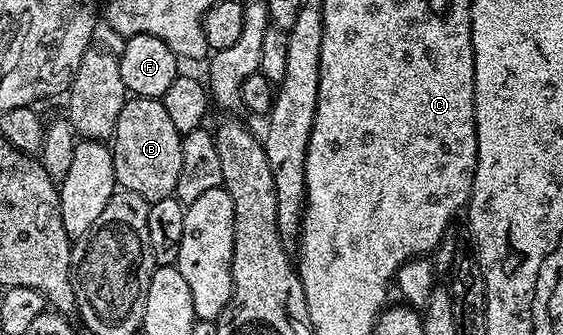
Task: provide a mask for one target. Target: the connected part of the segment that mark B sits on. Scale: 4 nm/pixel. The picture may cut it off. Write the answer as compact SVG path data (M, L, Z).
M128 98L109 143L116 184L124 191L137 193L148 204L174 196L177 177L181 177L182 144L183 136L173 129L162 99Z

